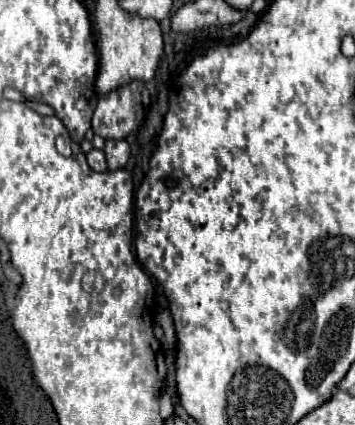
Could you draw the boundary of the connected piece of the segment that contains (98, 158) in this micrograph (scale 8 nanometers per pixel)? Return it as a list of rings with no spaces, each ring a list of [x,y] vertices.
[[[92,149],[90,153],[88,153],[88,165],[90,165],[90,169],[94,169],[94,171],[106,171],[106,159],[104,159],[104,151],[100,151],[100,149]]]

